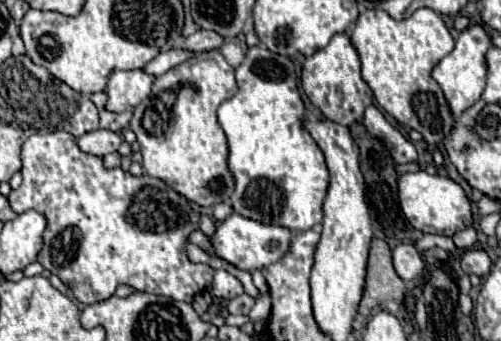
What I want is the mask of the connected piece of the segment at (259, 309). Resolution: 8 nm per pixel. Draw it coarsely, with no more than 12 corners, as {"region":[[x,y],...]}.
{"region":[[261,296],[249,313],[252,322],[268,318],[271,297]]}

